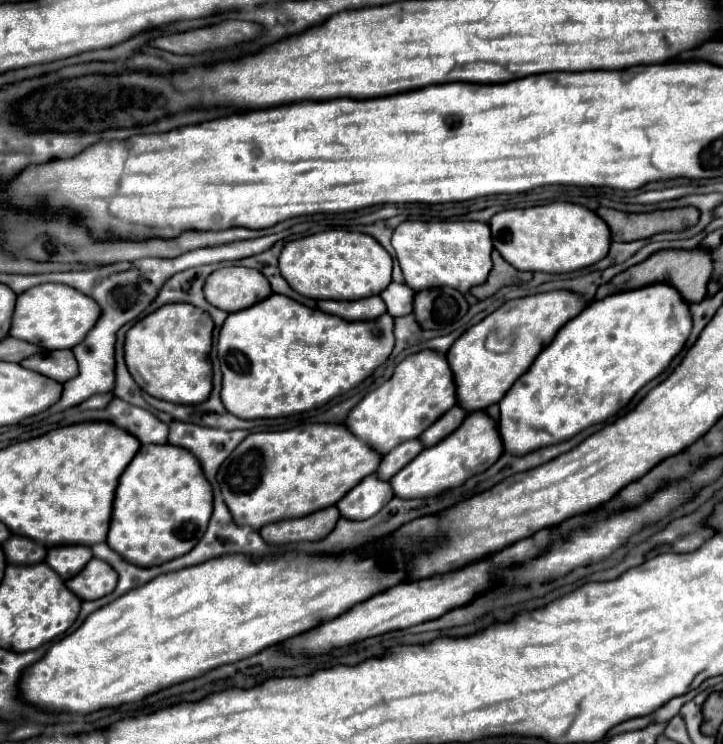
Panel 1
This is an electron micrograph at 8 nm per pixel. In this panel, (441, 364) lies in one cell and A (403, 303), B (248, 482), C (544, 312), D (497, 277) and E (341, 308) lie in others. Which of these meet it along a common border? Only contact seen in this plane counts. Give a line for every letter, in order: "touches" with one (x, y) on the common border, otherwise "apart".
A: apart
B: touches (362, 440)
C: touches (453, 377)
D: apart
E: apart

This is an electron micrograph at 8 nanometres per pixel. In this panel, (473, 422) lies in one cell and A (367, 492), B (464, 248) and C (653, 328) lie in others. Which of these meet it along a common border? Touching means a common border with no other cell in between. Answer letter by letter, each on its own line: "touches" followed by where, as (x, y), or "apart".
A: touches (392, 488)
B: apart
C: touches (501, 436)

